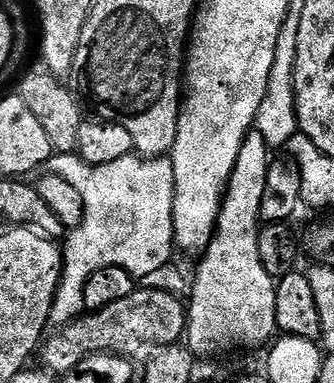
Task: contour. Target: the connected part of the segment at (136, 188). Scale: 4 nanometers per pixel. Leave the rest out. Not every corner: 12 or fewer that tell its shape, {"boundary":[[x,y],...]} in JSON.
{"boundary":[[55,153],[84,232],[65,240],[49,326],[86,311],[92,273],[182,295],[174,165],[131,153],[92,165]]}

